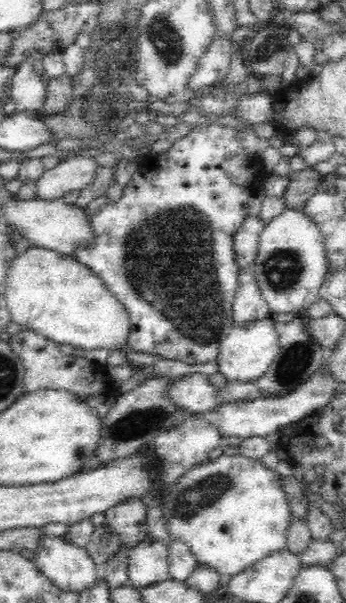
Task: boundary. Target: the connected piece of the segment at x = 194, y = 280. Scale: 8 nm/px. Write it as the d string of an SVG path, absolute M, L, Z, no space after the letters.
M197 109L198 115L204 117L204 121L196 121L190 127L190 131L178 139L171 141L171 144L166 147L166 150L154 151L146 153L141 158L137 169L132 175L132 178L122 187L122 195L118 199L108 199L104 205L100 205L94 211L88 210L86 207L80 208L84 222L88 226L88 235L80 241L76 241L72 245L70 251L58 251L60 256L70 256L74 262L90 269L94 276L106 286L106 289L112 293L123 306L126 308L129 318L129 335L125 342L128 350L134 352L142 352L160 356L160 358L181 360L182 362L200 362L204 363L215 359L219 351L219 344L222 339L233 329L232 322L232 297L234 297L234 289L241 273L236 271L234 264L233 253L233 235L237 232L238 227L247 216L247 204L250 201L250 196L260 191L261 181L268 174L264 167L264 162L260 154L252 153L246 143L244 143L244 133L242 126L230 125L228 121L220 122L220 117L216 113L207 113L206 109Z

